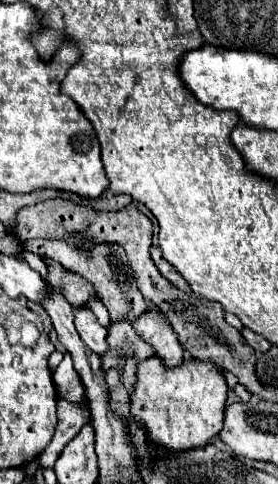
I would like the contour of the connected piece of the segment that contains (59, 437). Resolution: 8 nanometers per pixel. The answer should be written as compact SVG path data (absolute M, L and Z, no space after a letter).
M59 399L57 401L57 417L59 417L59 423L57 423L55 435L53 435L49 447L39 455L41 467L53 467L55 457L59 457L63 451L63 445L67 445L81 431L81 427L91 421L87 401L67 403L67 401Z

